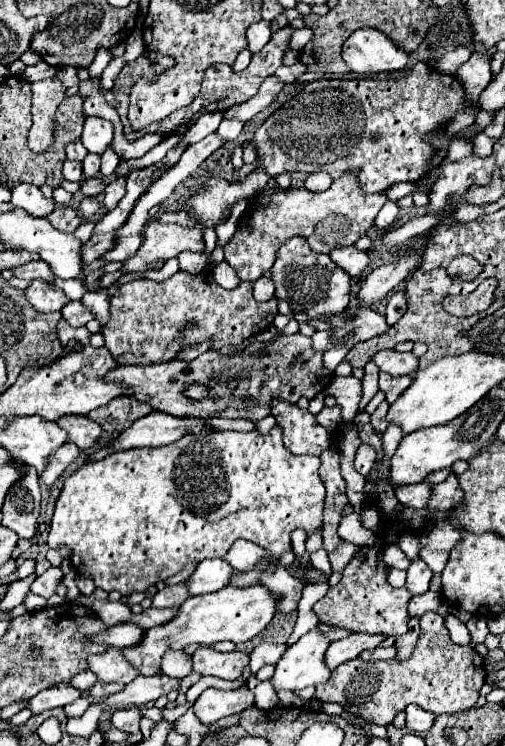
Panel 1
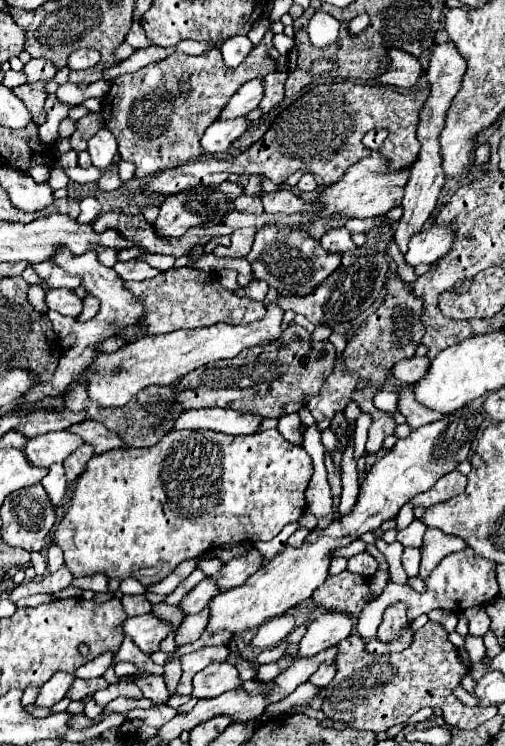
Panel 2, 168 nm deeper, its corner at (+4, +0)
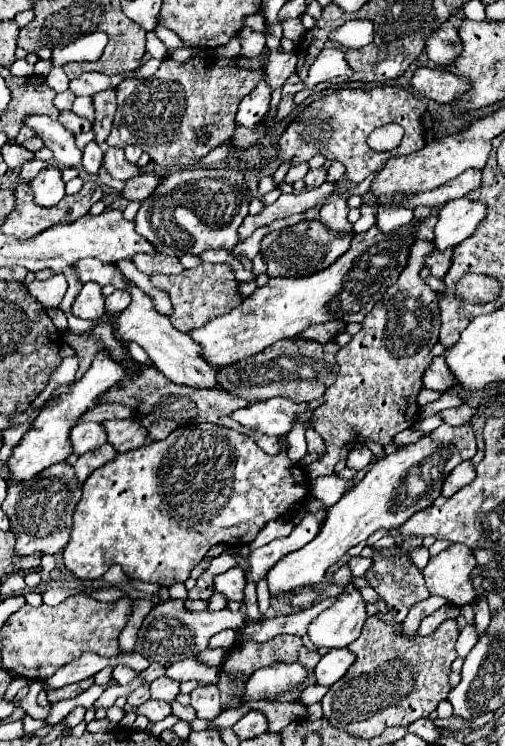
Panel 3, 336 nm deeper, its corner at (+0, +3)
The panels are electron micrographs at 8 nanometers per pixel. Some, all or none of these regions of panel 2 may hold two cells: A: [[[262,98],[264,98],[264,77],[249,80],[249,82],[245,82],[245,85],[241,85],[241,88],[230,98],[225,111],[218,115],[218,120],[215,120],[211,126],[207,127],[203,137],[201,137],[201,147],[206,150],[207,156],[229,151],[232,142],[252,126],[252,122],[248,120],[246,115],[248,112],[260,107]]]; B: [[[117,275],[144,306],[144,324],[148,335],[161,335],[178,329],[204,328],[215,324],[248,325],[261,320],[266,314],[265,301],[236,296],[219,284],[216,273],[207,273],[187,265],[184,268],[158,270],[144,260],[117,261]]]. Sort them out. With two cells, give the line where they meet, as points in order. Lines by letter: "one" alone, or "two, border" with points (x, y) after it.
A: two, border (245, 116), (241, 114), (218, 119)
B: two, border (161, 270), (153, 277), (124, 282)

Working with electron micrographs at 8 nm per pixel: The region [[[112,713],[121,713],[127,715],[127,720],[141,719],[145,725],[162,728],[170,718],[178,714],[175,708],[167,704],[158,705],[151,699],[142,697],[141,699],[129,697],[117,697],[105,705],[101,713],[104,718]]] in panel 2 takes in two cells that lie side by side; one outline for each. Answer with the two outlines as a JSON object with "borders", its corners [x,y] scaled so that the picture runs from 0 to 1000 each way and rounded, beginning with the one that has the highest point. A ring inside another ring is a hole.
{"borders":[[[[232,934],[208,945],[204,954],[200,956],[206,962],[214,961],[222,956],[240,956],[251,958],[255,952],[263,949],[299,949],[299,946],[311,946],[299,937],[281,934],[279,937],[255,936],[255,934]]],[[[331,944],[299,946],[299,949],[263,949],[251,954],[251,965],[279,964],[287,972],[321,976],[337,962],[345,962],[352,957],[347,949],[339,949]]]]}

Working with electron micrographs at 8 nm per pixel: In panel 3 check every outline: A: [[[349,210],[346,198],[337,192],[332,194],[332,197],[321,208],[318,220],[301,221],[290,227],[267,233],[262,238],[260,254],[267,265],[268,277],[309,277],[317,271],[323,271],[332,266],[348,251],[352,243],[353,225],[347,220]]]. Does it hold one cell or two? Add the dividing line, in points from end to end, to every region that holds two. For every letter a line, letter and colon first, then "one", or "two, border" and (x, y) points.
A: two, border (318, 220), (337, 233), (351, 233)

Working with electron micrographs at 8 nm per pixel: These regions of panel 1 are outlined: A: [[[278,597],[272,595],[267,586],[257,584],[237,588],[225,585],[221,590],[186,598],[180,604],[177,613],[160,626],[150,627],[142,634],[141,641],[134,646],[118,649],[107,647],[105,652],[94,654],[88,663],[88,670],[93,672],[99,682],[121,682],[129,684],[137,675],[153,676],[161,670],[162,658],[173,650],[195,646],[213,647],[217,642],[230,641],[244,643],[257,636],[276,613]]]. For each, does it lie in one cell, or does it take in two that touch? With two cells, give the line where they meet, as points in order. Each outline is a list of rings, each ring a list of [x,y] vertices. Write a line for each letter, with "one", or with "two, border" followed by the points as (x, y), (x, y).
A: two, border (119, 650), (121, 655), (138, 674)

